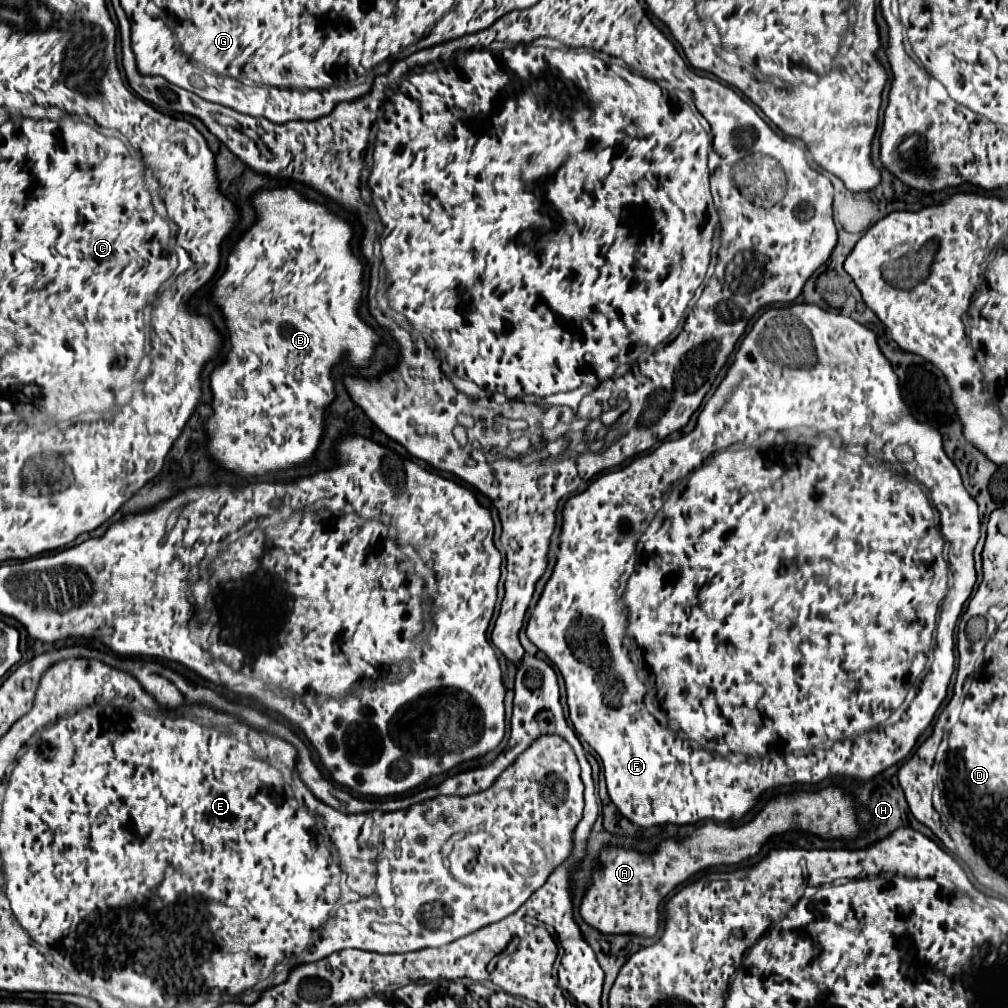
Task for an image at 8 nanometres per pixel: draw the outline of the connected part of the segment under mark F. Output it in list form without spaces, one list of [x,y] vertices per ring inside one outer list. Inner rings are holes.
[[[792,303],[792,305],[784,305],[784,307],[770,307],[770,309],[766,309],[766,311],[764,311],[764,313],[762,313],[762,315],[760,315],[760,317],[758,317],[758,319],[756,319],[756,323],[754,323],[754,325],[752,325],[752,329],[750,329],[750,333],[748,333],[748,335],[746,335],[746,337],[744,337],[744,339],[742,339],[742,343],[740,343],[740,349],[738,349],[738,353],[736,353],[736,357],[734,357],[734,363],[732,363],[732,365],[730,365],[730,369],[728,369],[728,373],[726,373],[726,377],[724,377],[724,379],[722,379],[722,383],[720,383],[720,385],[718,385],[718,389],[716,389],[716,393],[714,393],[714,395],[712,395],[712,397],[710,397],[710,399],[708,399],[708,403],[706,403],[706,405],[704,405],[704,409],[702,409],[702,411],[700,411],[700,415],[698,415],[698,421],[696,421],[696,427],[694,427],[694,429],[692,429],[692,431],[690,431],[690,433],[688,433],[688,435],[684,435],[684,437],[680,437],[680,439],[678,439],[678,441],[666,441],[666,443],[662,443],[662,445],[660,445],[660,447],[658,447],[658,449],[656,449],[656,451],[652,451],[652,453],[650,453],[650,455],[644,455],[644,457],[642,457],[642,459],[640,459],[640,457],[638,457],[638,459],[634,459],[634,461],[632,461],[632,463],[630,463],[630,464],[629,464],[629,465],[628,465],[628,467],[624,467],[624,468],[622,468],[622,469],[619,469],[619,470],[617,470],[617,471],[609,471],[609,472],[605,472],[605,473],[603,473],[603,474],[601,474],[601,475],[600,475],[600,477],[598,477],[598,479],[594,479],[594,481],[592,481],[592,483],[590,483],[590,485],[588,485],[588,489],[586,489],[586,491],[582,491],[582,493],[578,493],[578,495],[574,495],[574,497],[570,497],[570,499],[568,499],[568,501],[566,501],[566,505],[564,505],[564,511],[562,511],[562,517],[564,517],[564,523],[562,523],[562,535],[560,535],[560,551],[558,551],[558,559],[556,559],[556,567],[554,567],[554,573],[552,573],[552,577],[550,577],[550,581],[548,581],[548,583],[546,583],[546,589],[544,589],[544,593],[542,593],[542,597],[540,597],[540,603],[538,603],[538,605],[536,605],[536,607],[534,607],[534,609],[532,609],[532,611],[530,611],[530,619],[528,619],[528,627],[526,627],[526,635],[528,635],[528,639],[530,639],[530,641],[532,641],[532,643],[534,643],[534,645],[536,645],[536,647],[538,647],[538,649],[542,649],[542,651],[544,651],[544,653],[546,653],[546,655],[548,655],[548,659],[550,659],[550,661],[552,661],[552,663],[554,663],[554,665],[556,665],[556,667],[558,667],[558,671],[560,671],[560,673],[562,673],[562,677],[564,677],[564,681],[566,681],[566,689],[568,689],[568,707],[570,707],[570,721],[572,721],[572,725],[574,725],[574,729],[576,729],[576,733],[578,733],[578,735],[582,735],[582,739],[584,739],[584,741],[586,741],[586,743],[588,743],[588,745],[590,745],[590,747],[592,747],[592,749],[594,749],[594,751],[596,751],[596,753],[598,753],[598,755],[600,755],[600,759],[602,759],[602,765],[604,765],[604,773],[606,773],[606,785],[608,785],[608,793],[610,793],[610,799],[612,799],[612,801],[614,801],[614,803],[616,803],[616,807],[618,807],[618,809],[620,809],[620,813],[622,813],[622,815],[624,815],[624,817],[626,817],[626,819],[630,819],[630,821],[632,821],[632,823],[636,823],[636,825],[640,825],[640,827],[652,827],[652,825],[662,825],[662,823],[678,823],[678,825],[688,825],[688,823],[696,823],[696,821],[702,821],[702,819],[714,819],[714,821],[732,821],[732,819],[736,819],[736,821],[738,821],[738,819],[742,819],[742,817],[744,817],[744,813],[748,813],[748,811],[750,811],[750,809],[752,809],[752,807],[754,807],[754,805],[756,805],[756,799],[758,799],[758,797],[760,797],[760,793],[764,793],[764,791],[766,791],[766,789],[770,789],[770,787],[782,787],[782,785],[794,785],[794,783],[820,783],[820,781],[822,781],[822,779],[826,779],[826,777],[836,777],[836,775],[846,775],[846,777],[856,777],[856,779],[862,779],[862,781],[866,781],[866,779],[872,779],[872,777],[876,777],[876,775],[878,775],[878,773],[882,773],[882,771],[884,771],[884,769],[888,769],[888,767],[890,767],[890,765],[894,765],[894,763],[898,763],[898,761],[902,761],[902,759],[904,759],[904,757],[906,757],[906,755],[908,755],[908,753],[910,753],[910,751],[912,751],[912,749],[914,749],[914,745],[916,745],[916,741],[918,741],[918,737],[920,737],[920,733],[922,733],[922,731],[924,731],[924,729],[926,729],[926,727],[928,727],[928,725],[930,725],[930,721],[932,721],[932,717],[934,717],[934,713],[936,713],[936,711],[938,711],[938,707],[940,707],[940,703],[942,703],[942,699],[944,699],[944,697],[946,697],[946,689],[948,689],[948,683],[950,683],[950,677],[952,677],[952,671],[954,671],[954,669],[955,669],[955,660],[956,660],[956,657],[955,657],[955,654],[954,654],[954,649],[955,649],[955,644],[954,644],[954,629],[955,629],[955,626],[956,626],[956,621],[958,621],[958,617],[960,617],[960,611],[962,611],[962,605],[964,605],[964,601],[966,601],[966,599],[968,599],[968,597],[970,597],[970,593],[972,593],[972,589],[974,589],[974,583],[976,583],[976,569],[974,569],[974,547],[976,547],[976,543],[978,543],[978,539],[980,539],[980,517],[978,517],[978,505],[976,505],[976,501],[972,501],[972,497],[971,497],[971,496],[970,496],[970,495],[968,495],[968,491],[966,491],[966,489],[964,489],[964,485],[963,485],[963,482],[962,482],[962,477],[961,477],[961,474],[960,474],[960,471],[958,471],[958,467],[956,467],[956,465],[954,465],[954,463],[952,463],[952,461],[950,461],[950,459],[948,459],[948,455],[946,455],[946,453],[944,453],[944,449],[942,449],[942,437],[940,437],[940,433],[938,433],[938,431],[936,431],[936,429],[934,429],[934,433],[928,433],[928,431],[932,431],[932,427],[928,427],[928,425],[924,425],[924,423],[918,423],[918,421],[916,421],[916,419],[914,419],[914,417],[912,417],[912,415],[910,415],[910,413],[908,413],[908,407],[906,407],[906,405],[904,405],[904,401],[902,401],[902,397],[900,397],[900,387],[898,387],[898,377],[896,377],[896,373],[894,373],[894,369],[892,369],[892,365],[890,365],[890,363],[888,363],[888,359],[886,359],[886,357],[884,357],[884,355],[882,355],[882,351],[880,351],[880,347],[878,347],[878,343],[876,343],[876,335],[874,335],[874,333],[872,333],[872,331],[870,331],[870,329],[868,329],[868,327],[864,327],[864,325],[860,325],[860,323],[856,323],[856,321],[854,321],[854,319],[852,319],[852,317],[846,317],[846,315],[840,315],[840,313],[830,313],[830,311],[824,311],[824,309],[822,309],[822,307],[818,307],[818,305],[814,305],[814,303]],[[736,443],[744,443],[744,445],[746,445],[746,447],[742,447],[742,449],[736,449],[736,447],[732,447],[732,445],[736,445]],[[898,445],[910,445],[910,447],[912,447],[912,449],[914,449],[914,459],[912,459],[912,461],[910,461],[910,463],[900,463],[900,469],[902,469],[902,471],[904,471],[904,473],[908,473],[908,477],[912,477],[912,479],[916,479],[916,481],[918,481],[918,483],[916,483],[916,481],[910,481],[910,479],[906,479],[906,477],[902,477],[902,475],[898,475],[898,473],[894,473],[894,471],[886,471],[886,469],[882,469],[882,467],[872,467],[872,465],[878,465],[878,464],[875,464],[875,463],[876,463],[876,462],[880,462],[880,461],[879,461],[879,460],[877,460],[877,459],[882,459],[882,461],[896,461],[896,457],[894,457],[894,449],[896,449],[896,447],[898,447]],[[644,521],[650,521],[650,525],[648,525],[648,529],[646,529],[646,531],[644,531],[644,533],[642,533],[642,537],[640,537],[640,529],[644,529]],[[626,575],[630,575],[630,579],[628,579],[628,585],[626,585],[626,591],[624,591],[624,601],[626,601],[626,605],[628,605],[628,613],[626,613],[626,605],[624,605],[624,601],[622,601],[622,589],[624,589],[624,581],[622,581],[622,577],[626,577]],[[624,625],[628,625],[628,629],[626,629],[626,635],[628,635],[628,637],[630,637],[630,639],[632,639],[632,641],[634,641],[634,643],[636,643],[636,645],[638,645],[638,647],[648,647],[648,667],[650,667],[650,671],[652,671],[652,673],[654,673],[654,675],[656,675],[656,681],[658,681],[658,685],[660,685],[660,687],[662,687],[662,689],[664,689],[664,699],[666,699],[666,713],[668,713],[668,725],[670,725],[670,727],[674,727],[674,729],[682,729],[682,733],[684,733],[684,735],[686,735],[686,739],[684,739],[684,737],[672,737],[672,733],[664,733],[664,729],[668,729],[668,727],[664,727],[664,725],[660,725],[660,723],[658,723],[658,721],[656,721],[656,719],[655,719],[655,718],[654,718],[654,716],[652,716],[652,715],[651,715],[651,714],[650,714],[650,713],[649,713],[649,712],[648,712],[648,711],[647,711],[647,710],[646,710],[646,707],[644,707],[644,695],[646,695],[646,687],[644,687],[644,683],[642,683],[642,681],[640,681],[640,679],[638,679],[638,675],[636,675],[636,665],[634,665],[634,663],[632,663],[632,659],[630,659],[630,653],[628,653],[628,649],[626,649],[626,647],[624,647],[624,643],[622,643],[622,639],[624,639]],[[596,665],[598,665],[598,667],[600,667],[600,669],[602,669],[602,673],[600,673],[600,675],[596,675]],[[902,701],[910,701],[910,705],[908,705],[908,709],[906,709],[906,715],[904,715],[904,717],[902,717],[902,719],[900,719],[900,721],[898,721],[898,723],[896,723],[896,727],[888,727],[888,729],[880,729],[880,731],[874,731],[874,729],[876,729],[876,727],[880,727],[880,725],[884,725],[884,723],[886,723],[886,719],[888,719],[888,717],[890,717],[890,715],[892,715],[892,711],[894,711],[894,709],[896,709],[896,707],[900,707],[900,703],[902,703]],[[690,741],[698,741],[698,743],[700,743],[700,745],[702,745],[702,747],[704,747],[704,749],[706,749],[706,751],[700,751],[700,749],[694,749],[694,747],[692,747],[692,743],[690,743]],[[730,753],[740,753],[740,755],[744,755],[744,757],[746,757],[746,759],[744,759],[744,761],[740,761],[740,763],[732,763],[732,761],[728,761],[728,759],[726,759],[726,755],[730,755]]]

